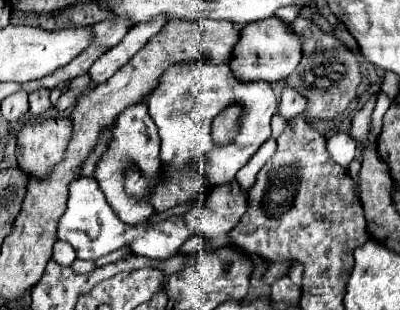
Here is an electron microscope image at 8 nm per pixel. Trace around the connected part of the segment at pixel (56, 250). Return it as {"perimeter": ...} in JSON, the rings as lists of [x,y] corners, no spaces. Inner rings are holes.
{"perimeter":[[[57,241],[55,247],[53,247],[53,257],[51,257],[55,263],[59,265],[71,265],[75,261],[75,251],[69,243],[65,241]]]}

